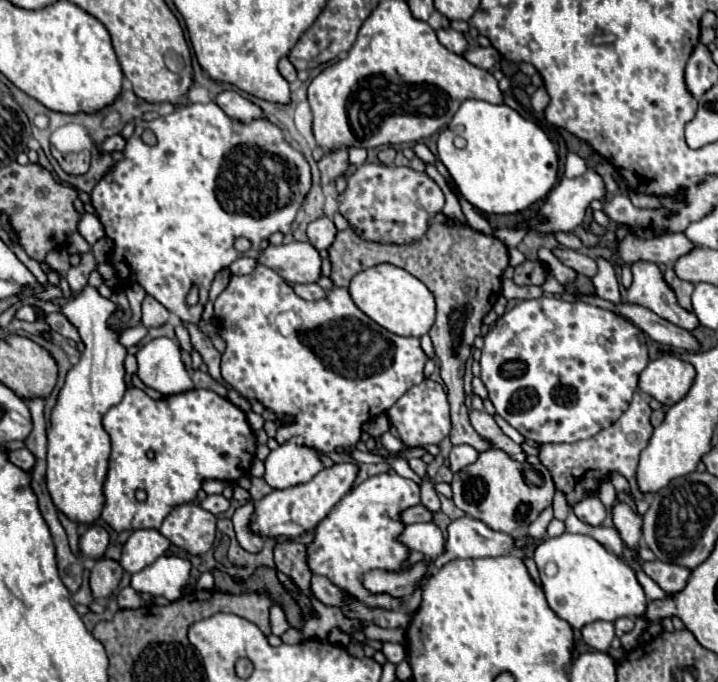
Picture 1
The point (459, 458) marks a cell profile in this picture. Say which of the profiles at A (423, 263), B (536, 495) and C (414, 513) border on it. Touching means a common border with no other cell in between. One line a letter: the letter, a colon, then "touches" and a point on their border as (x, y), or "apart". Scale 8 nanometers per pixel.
A: touches (468, 444)
B: touches (467, 466)
C: apart

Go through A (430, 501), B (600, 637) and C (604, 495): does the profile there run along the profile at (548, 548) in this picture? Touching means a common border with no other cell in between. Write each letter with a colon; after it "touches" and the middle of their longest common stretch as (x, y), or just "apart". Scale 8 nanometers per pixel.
A: apart
B: touches (596, 621)
C: apart

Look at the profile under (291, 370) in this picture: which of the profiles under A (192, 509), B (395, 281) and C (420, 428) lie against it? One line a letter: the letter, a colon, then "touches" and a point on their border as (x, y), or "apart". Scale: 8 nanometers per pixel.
A: apart
B: touches (375, 321)
C: touches (404, 394)

